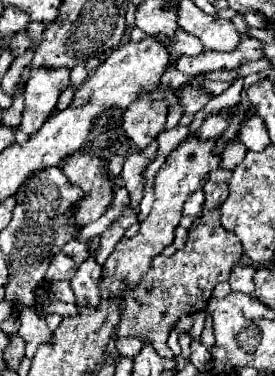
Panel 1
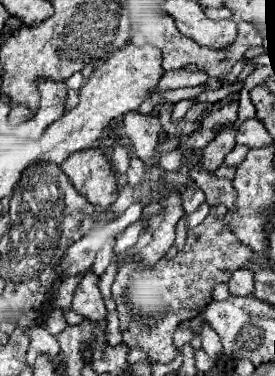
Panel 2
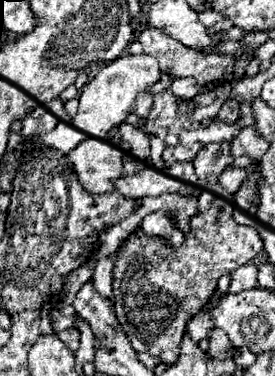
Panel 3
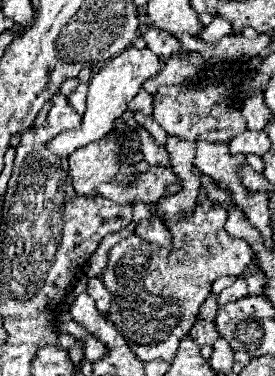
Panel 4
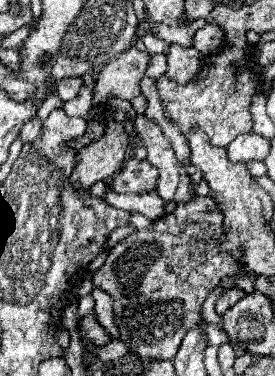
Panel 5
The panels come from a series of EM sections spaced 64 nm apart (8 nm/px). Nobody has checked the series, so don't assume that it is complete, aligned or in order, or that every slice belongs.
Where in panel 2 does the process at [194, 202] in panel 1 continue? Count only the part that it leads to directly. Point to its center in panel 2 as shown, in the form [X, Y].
[192, 197]

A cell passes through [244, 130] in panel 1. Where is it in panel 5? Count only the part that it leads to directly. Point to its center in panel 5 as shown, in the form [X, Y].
[250, 146]

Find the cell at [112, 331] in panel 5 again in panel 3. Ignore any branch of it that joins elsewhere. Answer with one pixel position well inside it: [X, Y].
[102, 281]

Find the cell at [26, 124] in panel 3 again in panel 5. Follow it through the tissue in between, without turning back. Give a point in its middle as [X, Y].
[48, 234]

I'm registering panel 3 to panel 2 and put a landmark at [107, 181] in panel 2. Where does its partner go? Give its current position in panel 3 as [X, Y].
[113, 172]

